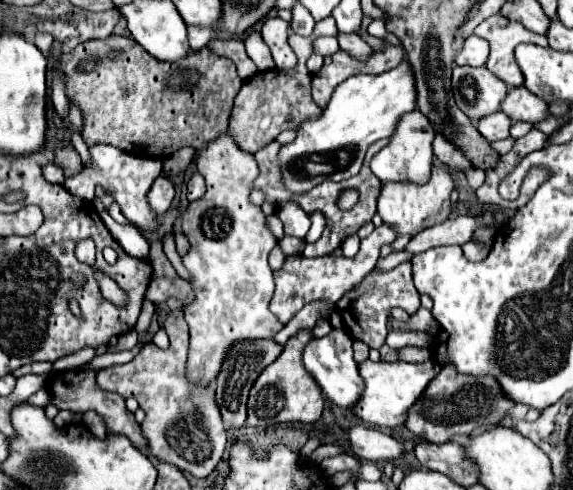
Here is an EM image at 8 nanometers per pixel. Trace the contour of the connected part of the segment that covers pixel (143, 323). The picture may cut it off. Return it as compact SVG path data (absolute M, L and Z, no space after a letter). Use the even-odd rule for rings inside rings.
M143 300L143 310L141 310L141 316L139 316L137 324L135 324L135 330L137 330L139 334L149 328L151 318L153 318L153 312L155 312L155 306L153 306L149 300Z

